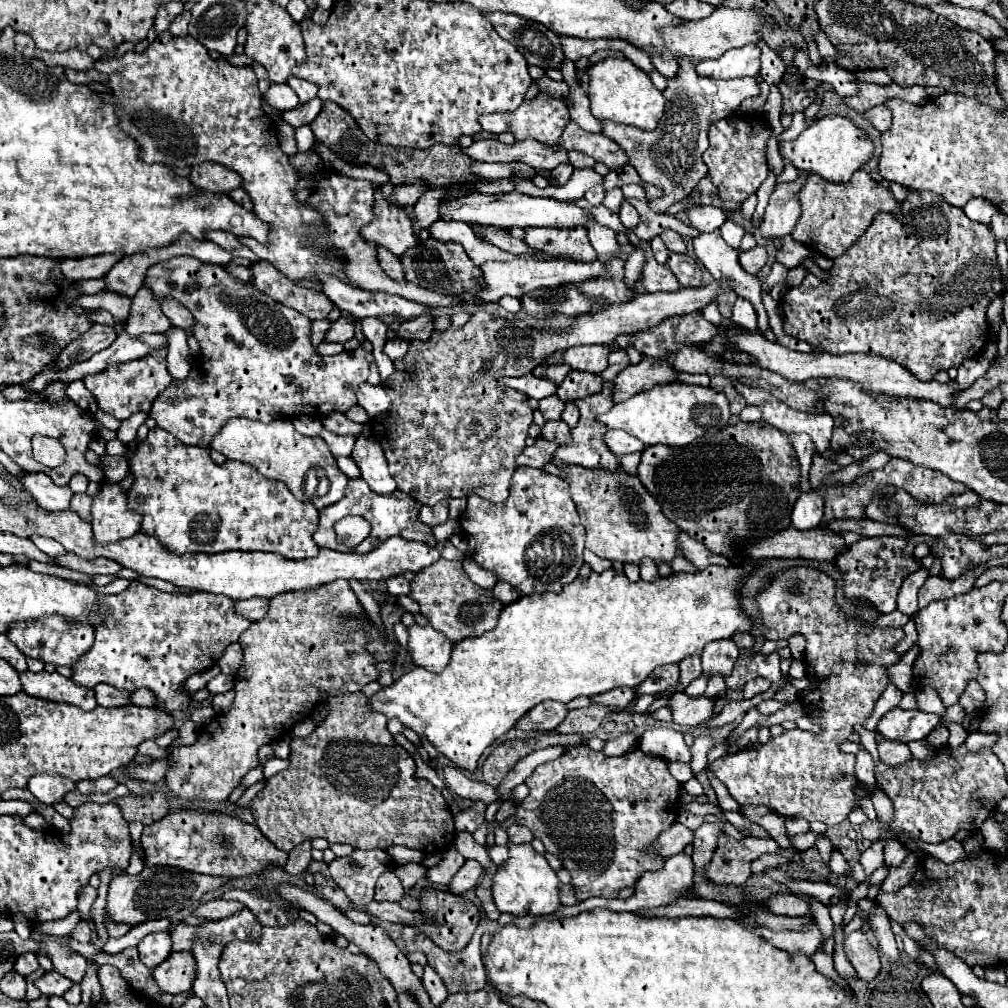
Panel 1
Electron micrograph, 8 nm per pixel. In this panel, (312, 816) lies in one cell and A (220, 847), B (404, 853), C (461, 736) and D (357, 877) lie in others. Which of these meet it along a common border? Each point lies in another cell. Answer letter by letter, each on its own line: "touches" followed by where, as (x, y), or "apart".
A: touches (270, 841)
B: touches (406, 846)
C: touches (375, 711)
D: touches (370, 849)

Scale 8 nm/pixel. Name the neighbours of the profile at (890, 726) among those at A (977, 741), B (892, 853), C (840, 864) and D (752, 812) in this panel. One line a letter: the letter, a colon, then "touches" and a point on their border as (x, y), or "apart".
A: apart
B: apart
C: apart
D: apart

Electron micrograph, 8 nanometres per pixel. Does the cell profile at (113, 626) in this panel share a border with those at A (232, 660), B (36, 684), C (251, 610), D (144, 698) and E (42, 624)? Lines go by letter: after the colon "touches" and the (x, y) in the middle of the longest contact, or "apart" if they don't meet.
A: touches (224, 650)
B: touches (79, 684)
C: touches (240, 614)
D: touches (150, 691)
E: touches (89, 649)

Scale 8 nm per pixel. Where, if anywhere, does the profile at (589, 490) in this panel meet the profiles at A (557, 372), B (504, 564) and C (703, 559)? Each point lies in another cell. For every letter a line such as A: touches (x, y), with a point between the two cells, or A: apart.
A: apart
B: touches (576, 509)
C: touches (679, 542)

